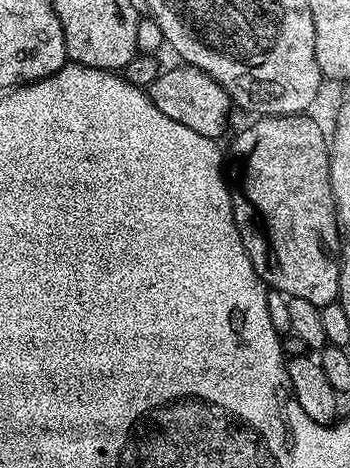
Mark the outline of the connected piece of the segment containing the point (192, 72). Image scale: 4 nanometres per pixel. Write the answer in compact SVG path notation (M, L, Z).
M177 63L174 69L162 68L161 74L151 83L147 90L151 103L163 111L163 115L175 119L175 123L183 123L183 127L191 127L191 131L199 131L199 135L220 138L225 129L225 120L229 117L231 100L215 79L191 65Z

